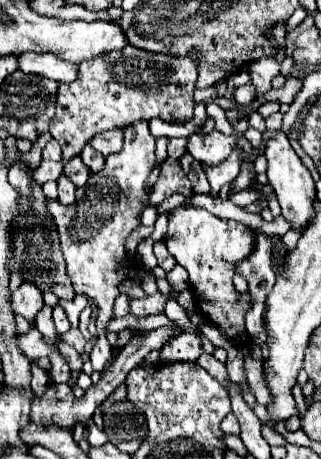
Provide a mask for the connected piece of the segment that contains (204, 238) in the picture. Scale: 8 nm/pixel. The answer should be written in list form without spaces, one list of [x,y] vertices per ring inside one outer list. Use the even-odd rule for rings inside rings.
[[[176,207],[168,213],[168,231],[164,235],[164,243],[170,255],[188,271],[192,295],[200,307],[200,311],[210,319],[216,329],[238,345],[248,343],[248,333],[244,327],[244,315],[252,307],[250,293],[236,291],[232,277],[234,265],[248,257],[254,249],[254,231],[238,221],[218,219],[208,215],[208,211],[200,207]]]

